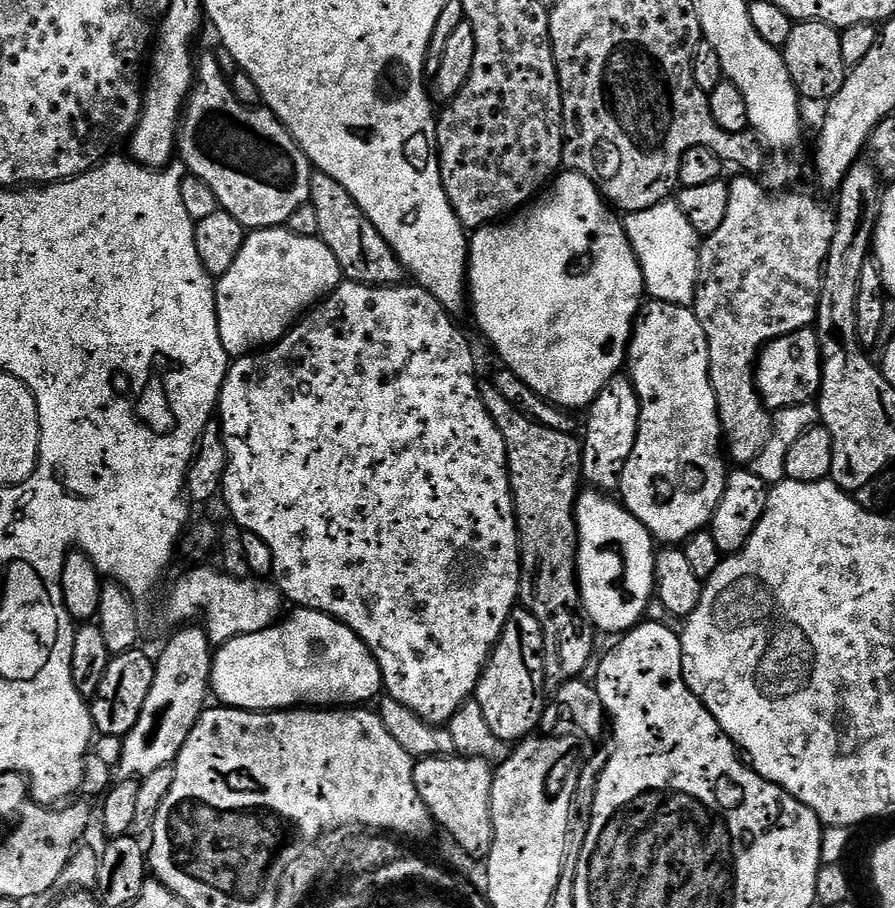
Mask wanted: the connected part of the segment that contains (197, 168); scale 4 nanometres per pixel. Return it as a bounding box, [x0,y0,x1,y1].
[178,56,314,230]

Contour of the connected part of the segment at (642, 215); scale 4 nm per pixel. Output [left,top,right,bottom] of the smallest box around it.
[623,198,702,305]

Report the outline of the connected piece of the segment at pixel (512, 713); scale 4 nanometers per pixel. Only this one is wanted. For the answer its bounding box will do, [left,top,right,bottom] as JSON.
[474,606,544,742]

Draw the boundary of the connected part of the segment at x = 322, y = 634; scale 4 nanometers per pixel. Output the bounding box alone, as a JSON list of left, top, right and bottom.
[210,610,382,710]

